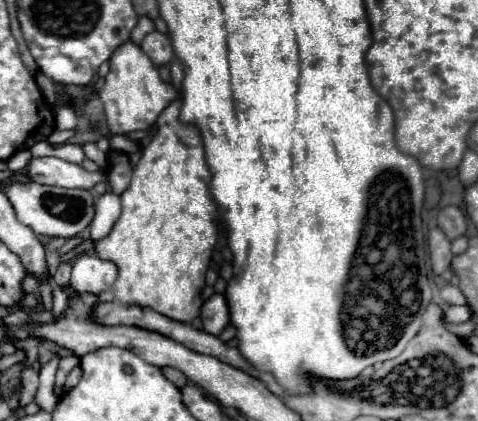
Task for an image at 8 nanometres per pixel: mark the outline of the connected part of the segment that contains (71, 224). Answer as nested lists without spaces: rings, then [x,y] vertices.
[[[8,182],[2,186],[2,192],[8,196],[18,220],[30,226],[36,234],[72,238],[78,236],[84,228],[88,228],[94,218],[94,198],[88,190],[56,188],[56,186],[36,184],[36,182],[26,182],[26,184]]]

